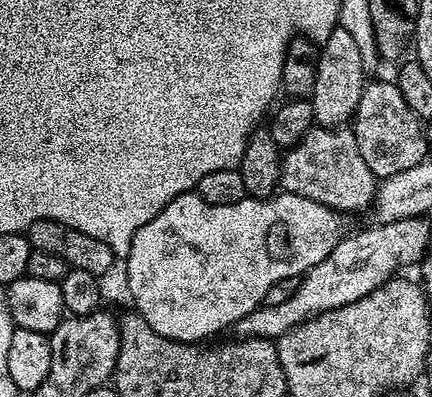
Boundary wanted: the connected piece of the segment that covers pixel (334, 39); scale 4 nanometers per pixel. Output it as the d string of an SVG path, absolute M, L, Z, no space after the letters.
M339 27L330 31L330 35L319 46L319 51L318 71L310 98L315 124L320 127L347 126L356 116L358 99L362 99L366 84L362 55L358 53L357 44L349 32Z

